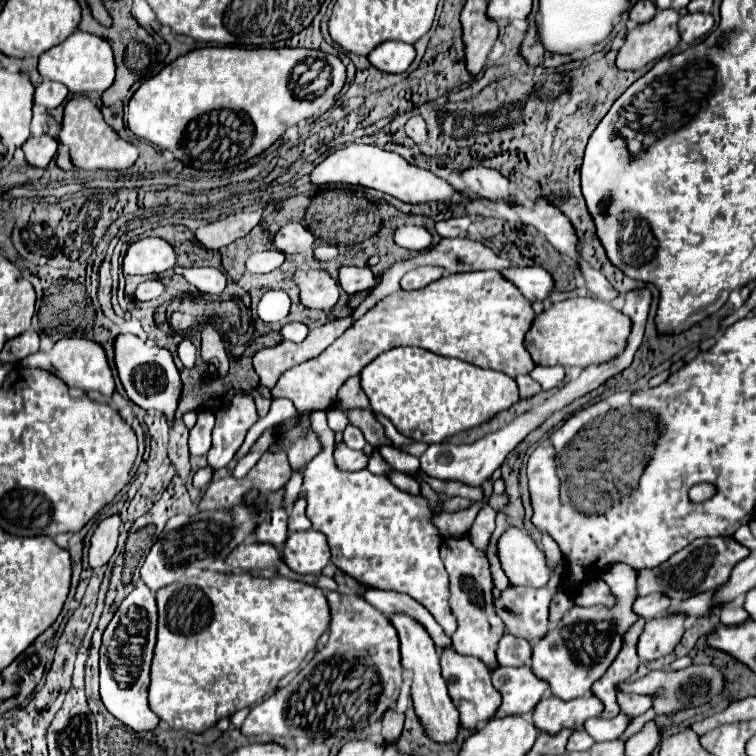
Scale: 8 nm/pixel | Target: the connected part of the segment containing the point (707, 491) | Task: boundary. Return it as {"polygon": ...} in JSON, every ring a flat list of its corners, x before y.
{"polygon":[[697,484,697,486,693,486,689,490,689,500,691,502,703,502,705,498,709,498,713,494,715,494,715,488,713,486,709,486,709,484]]}

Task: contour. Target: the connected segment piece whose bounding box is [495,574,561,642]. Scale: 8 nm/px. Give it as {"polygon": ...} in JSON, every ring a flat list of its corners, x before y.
{"polygon":[[553,574,543,588,511,586,495,600,499,618,505,622,507,632,525,640,541,638,549,630,549,602,559,592,561,578]]}

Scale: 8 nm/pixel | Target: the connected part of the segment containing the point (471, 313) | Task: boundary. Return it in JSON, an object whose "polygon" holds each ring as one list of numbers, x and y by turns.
{"polygon":[[475,270,465,274,441,276,433,284,421,290,399,290,385,300,379,300,363,318,353,322,345,334,341,334,325,352,289,368,275,388,273,398,285,396,293,400,297,416,275,426,277,432,299,424,307,410,333,408,337,402,337,390,341,384,357,376,371,360,381,352,395,346,419,346,435,354,449,358,461,358,463,362,501,370,511,378,529,374,535,368,533,358,525,348,525,334,535,320,531,302,525,300,521,290,505,280,499,270]]}

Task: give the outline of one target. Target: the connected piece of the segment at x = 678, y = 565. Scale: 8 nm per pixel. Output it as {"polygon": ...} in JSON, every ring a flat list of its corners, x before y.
{"polygon":[[719,536,719,538,697,538,693,544,683,548,681,552,675,552,665,564,659,564,657,568,649,568,649,572,637,572,637,592,639,596,647,596,651,592,661,592,669,596,673,602,685,600,689,596,695,596,697,592,705,592,711,588,719,588,729,580,731,570,737,562,741,562,749,554,749,548,743,544,737,544,731,536]]}

